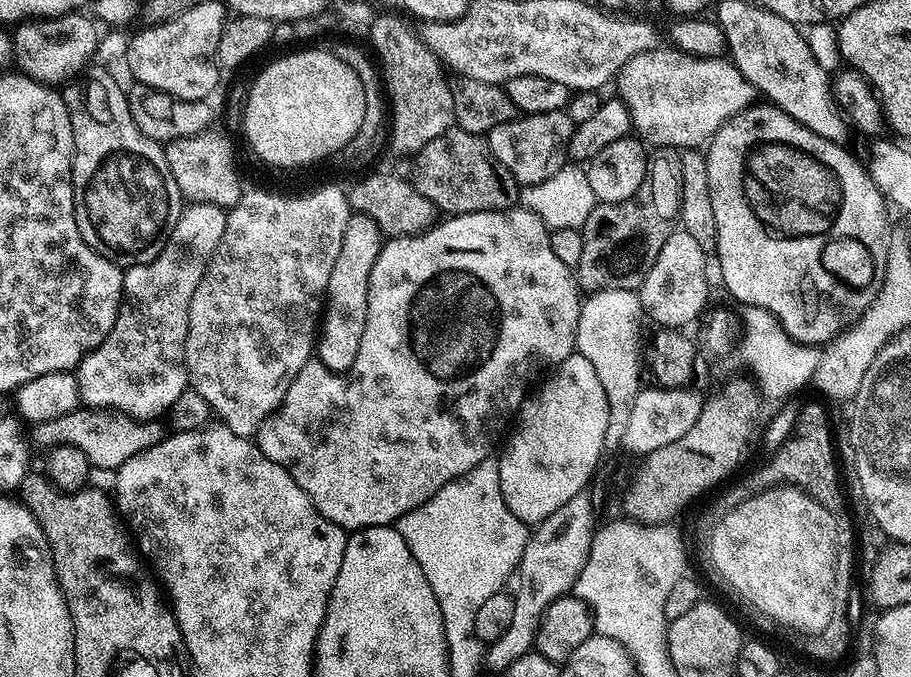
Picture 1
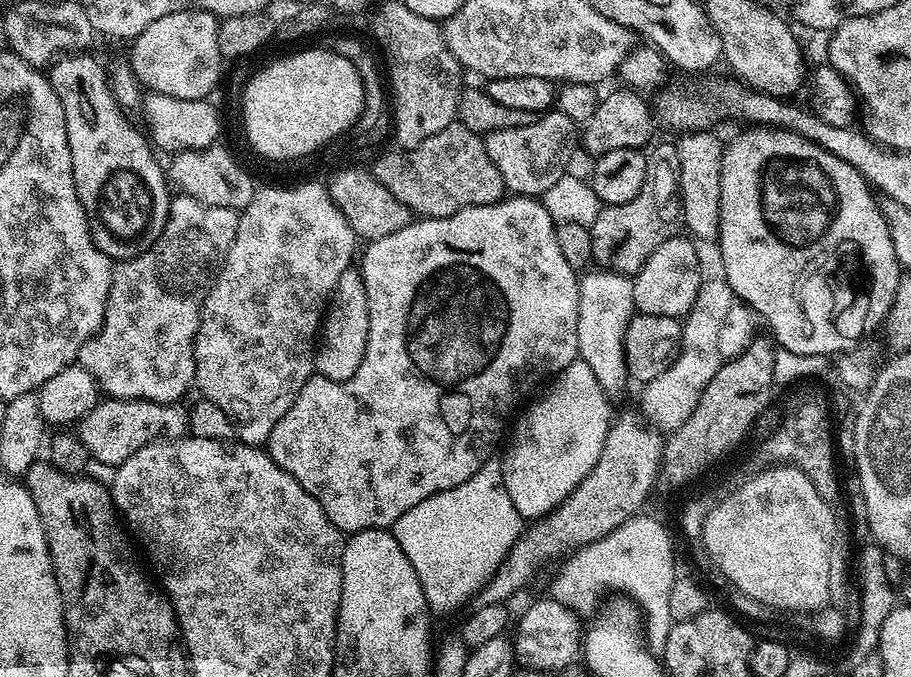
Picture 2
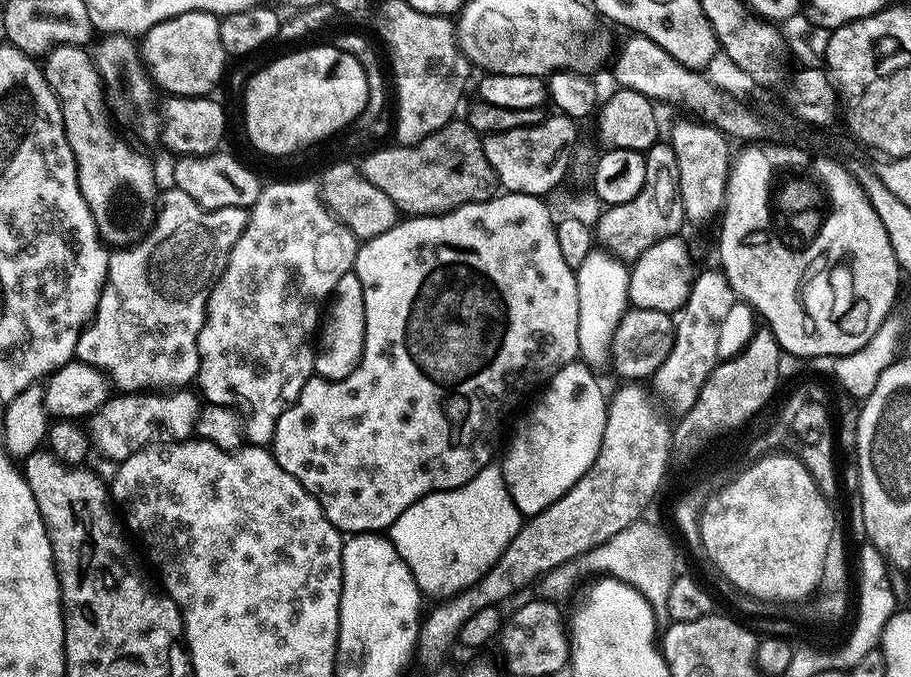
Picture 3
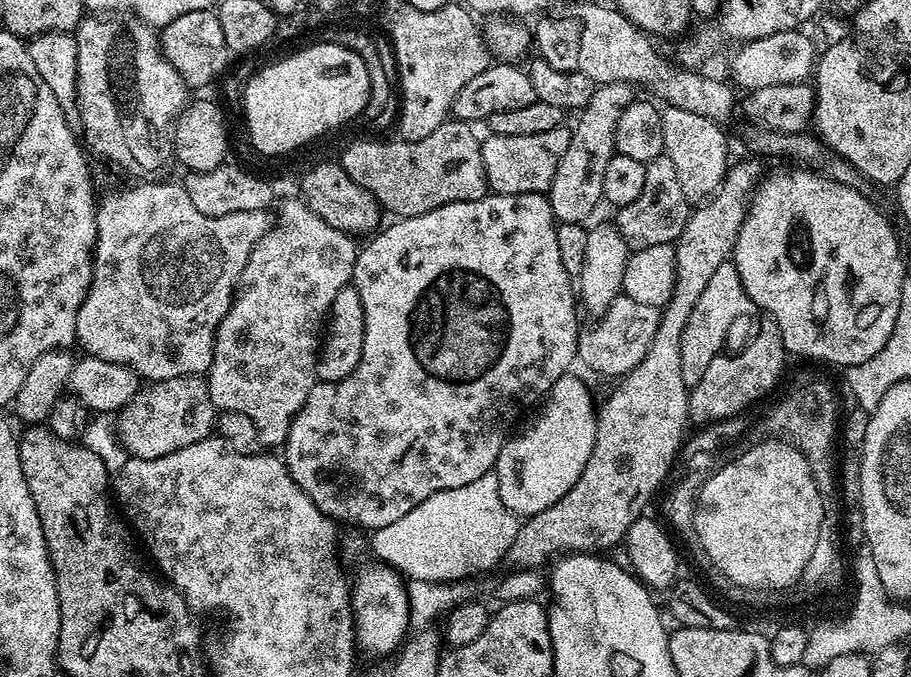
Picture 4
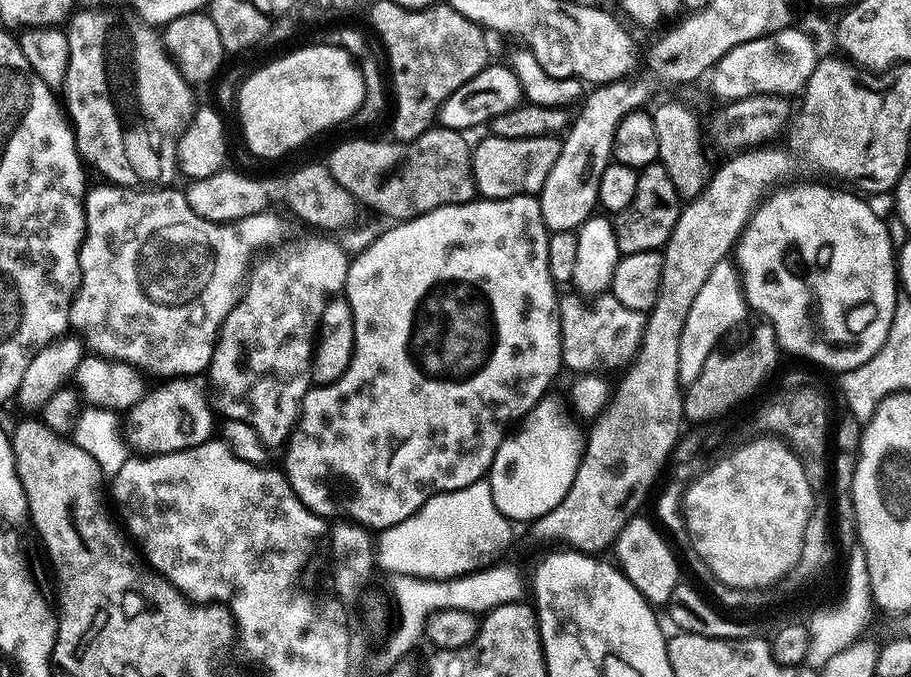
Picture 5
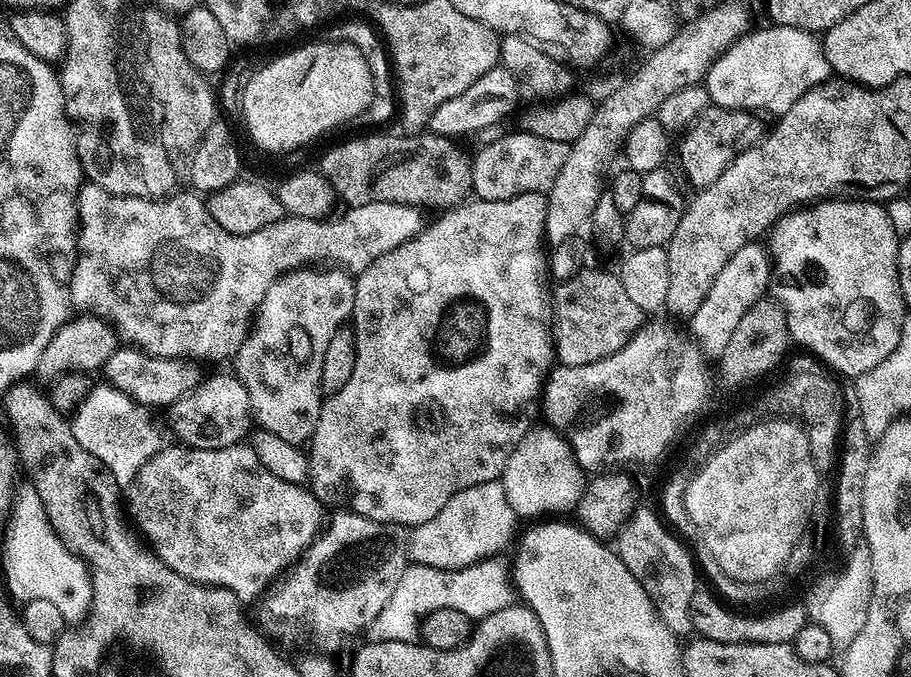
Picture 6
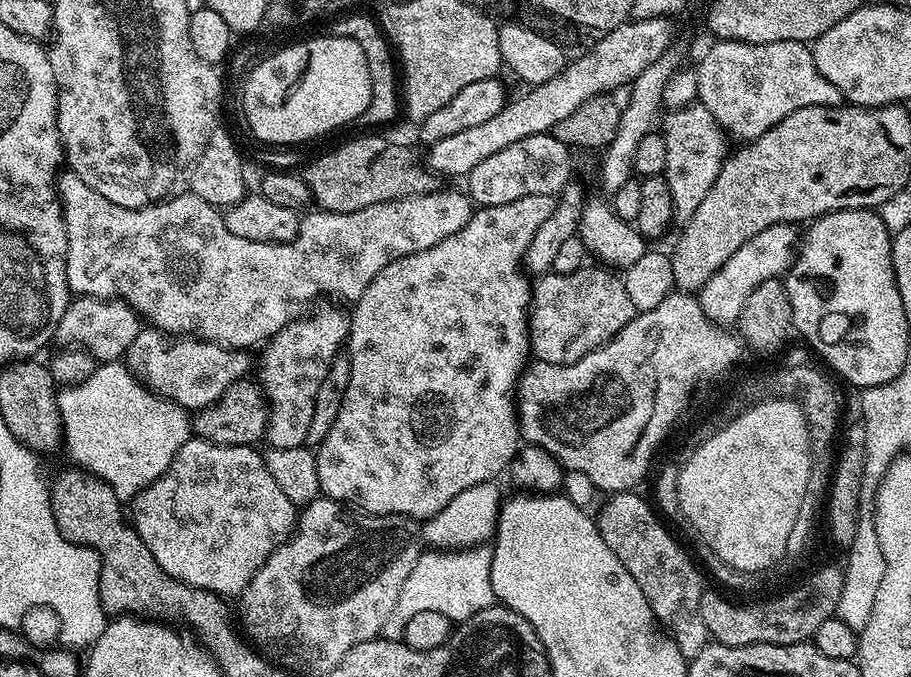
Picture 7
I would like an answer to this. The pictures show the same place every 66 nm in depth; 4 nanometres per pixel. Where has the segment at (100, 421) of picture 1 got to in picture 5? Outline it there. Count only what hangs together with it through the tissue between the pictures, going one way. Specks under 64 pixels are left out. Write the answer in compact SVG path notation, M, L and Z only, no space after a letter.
M200 374L165 379L162 385L153 387L134 407L127 409L126 426L132 430L130 444L137 453L177 452L204 444L210 439L213 435L212 404L208 401L209 385L206 380L204 385L203 379L205 377Z

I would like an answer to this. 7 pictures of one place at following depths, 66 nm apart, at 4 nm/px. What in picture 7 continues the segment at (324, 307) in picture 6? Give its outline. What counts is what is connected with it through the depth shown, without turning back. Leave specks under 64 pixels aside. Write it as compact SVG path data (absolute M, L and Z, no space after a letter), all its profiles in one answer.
M316 312L293 320L263 345L258 383L268 402L266 440L273 448L298 447L304 444L314 418L314 398L326 370L341 353L348 338L350 316L345 312Z

